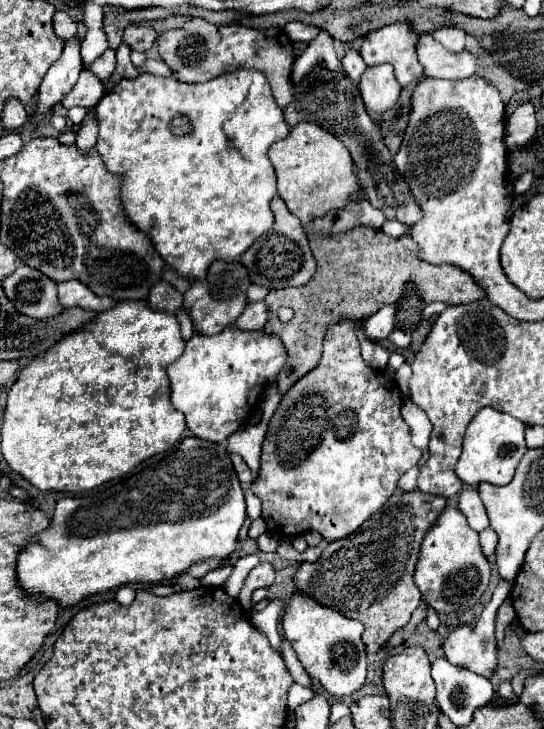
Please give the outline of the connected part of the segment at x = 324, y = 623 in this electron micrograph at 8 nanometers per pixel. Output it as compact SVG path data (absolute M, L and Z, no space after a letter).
M294 593L288 601L282 615L284 637L292 643L302 667L310 675L310 679L318 681L324 691L328 691L336 699L344 699L354 695L366 679L366 651L362 643L362 623L344 617L338 611L332 611L318 601Z

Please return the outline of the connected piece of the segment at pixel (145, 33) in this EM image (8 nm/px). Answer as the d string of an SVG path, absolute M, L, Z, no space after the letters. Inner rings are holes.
M130 25L124 31L124 41L134 49L134 51L148 51L154 41L156 41L158 33L152 27L140 27L140 25Z

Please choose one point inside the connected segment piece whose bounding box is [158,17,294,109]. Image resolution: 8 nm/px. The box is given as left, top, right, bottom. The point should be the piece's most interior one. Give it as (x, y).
(199, 51)

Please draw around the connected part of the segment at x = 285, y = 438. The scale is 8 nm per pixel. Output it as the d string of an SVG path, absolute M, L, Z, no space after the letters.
M346 321L346 323L338 323L326 332L326 337L323 343L322 361L320 365L304 375L280 401L278 409L274 411L270 423L268 423L268 431L262 443L262 457L260 457L260 471L258 477L252 483L252 493L262 501L262 519L266 521L268 533L272 535L284 535L284 537L298 537L302 533L308 531L318 531L326 541L336 541L342 539L350 533L354 533L374 511L378 511L378 507L382 507L388 497L396 491L396 481L400 479L400 475L404 475L408 469L412 469L418 459L422 457L422 451L416 449L410 443L410 429L404 423L402 415L400 415L400 405L402 405L402 395L400 389L396 387L396 381L392 379L392 375L388 371L378 371L372 369L364 363L362 355L360 355L360 343L358 343L358 331L354 321Z

